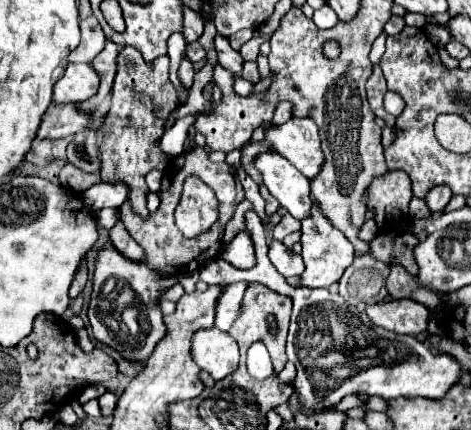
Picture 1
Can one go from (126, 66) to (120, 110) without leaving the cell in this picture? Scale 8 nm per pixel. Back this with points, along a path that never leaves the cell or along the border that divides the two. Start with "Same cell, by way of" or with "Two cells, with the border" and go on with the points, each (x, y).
Same cell, by way of (116, 109)

